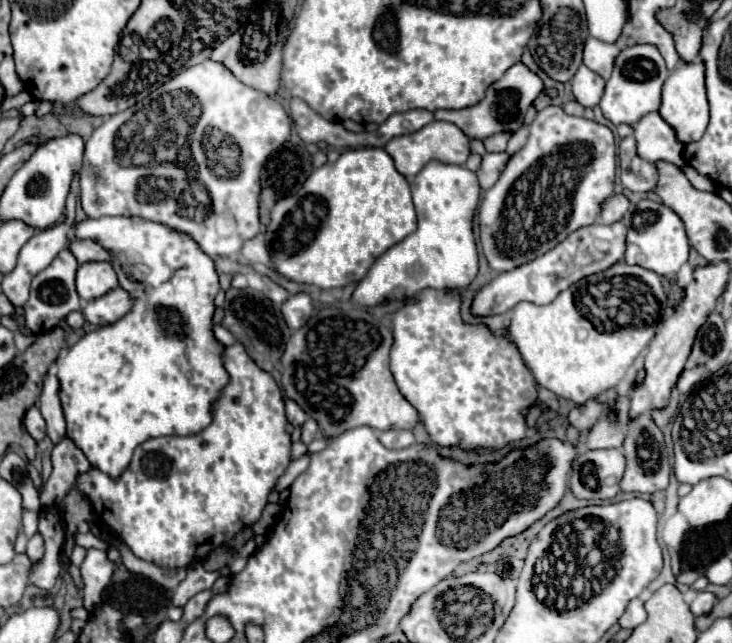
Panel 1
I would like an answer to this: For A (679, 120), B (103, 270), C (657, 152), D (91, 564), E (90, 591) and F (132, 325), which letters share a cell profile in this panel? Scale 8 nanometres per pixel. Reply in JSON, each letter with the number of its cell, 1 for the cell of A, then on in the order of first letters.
{"A":1,"B":2,"C":3,"D":4,"E":4,"F":5}

